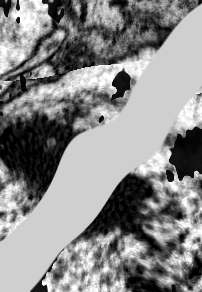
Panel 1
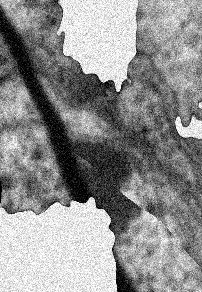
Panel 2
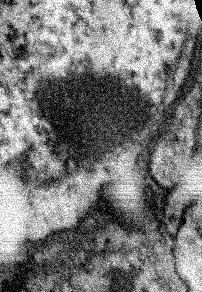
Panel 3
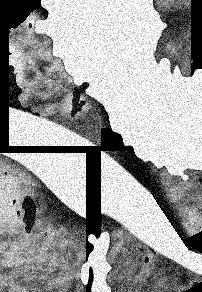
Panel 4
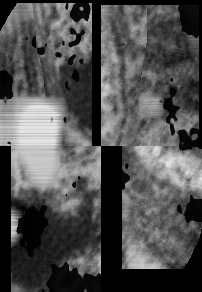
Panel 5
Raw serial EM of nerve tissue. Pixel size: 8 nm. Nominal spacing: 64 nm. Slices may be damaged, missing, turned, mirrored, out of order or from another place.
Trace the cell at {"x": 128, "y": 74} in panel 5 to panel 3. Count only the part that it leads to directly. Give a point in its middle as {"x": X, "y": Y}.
{"x": 176, "y": 203}

